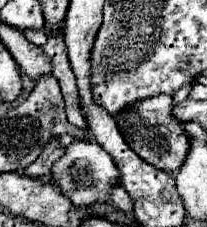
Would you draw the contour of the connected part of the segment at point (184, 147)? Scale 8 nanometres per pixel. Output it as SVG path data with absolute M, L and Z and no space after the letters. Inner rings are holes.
M153 96L151 100L143 100L141 104L133 104L131 108L123 110L117 116L117 126L125 138L125 142L133 148L133 152L147 160L147 164L165 170L165 172L179 172L189 154L191 140L183 130L183 124L173 116L173 98L171 96Z

